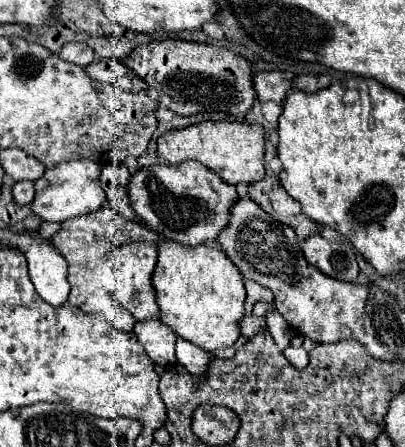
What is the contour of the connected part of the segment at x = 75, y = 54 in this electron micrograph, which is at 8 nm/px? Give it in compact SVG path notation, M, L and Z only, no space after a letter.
M71 42L71 44L65 44L59 52L59 56L65 60L65 62L73 62L81 68L85 68L87 64L91 64L95 60L95 52L87 46L87 44L77 44L77 42Z

